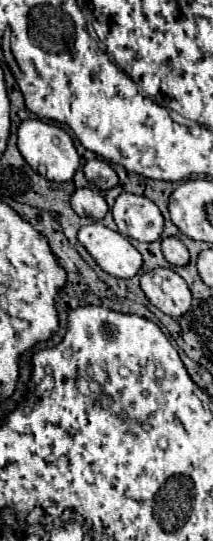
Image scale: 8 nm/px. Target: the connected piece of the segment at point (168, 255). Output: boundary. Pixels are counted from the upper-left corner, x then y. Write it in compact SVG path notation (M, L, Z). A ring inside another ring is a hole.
M162 238L162 254L172 266L186 266L188 264L188 250L178 238Z

